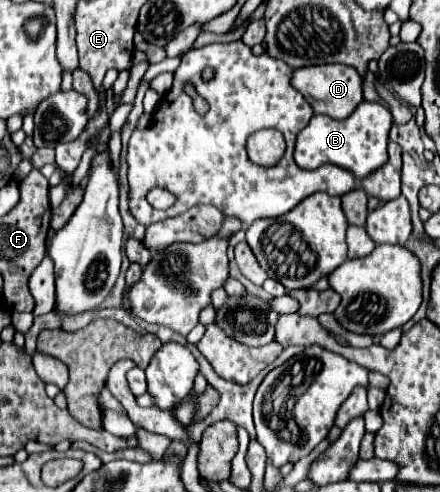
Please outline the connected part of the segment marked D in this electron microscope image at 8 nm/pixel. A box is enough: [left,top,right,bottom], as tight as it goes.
[292,64,364,120]

